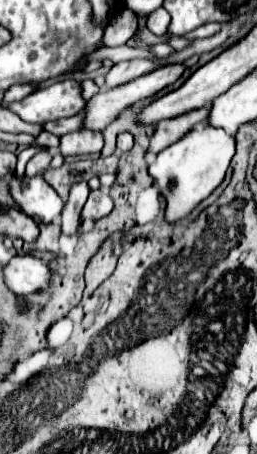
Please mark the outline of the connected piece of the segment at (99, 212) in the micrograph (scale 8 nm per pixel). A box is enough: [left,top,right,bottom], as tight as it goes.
[81,189,113,221]

